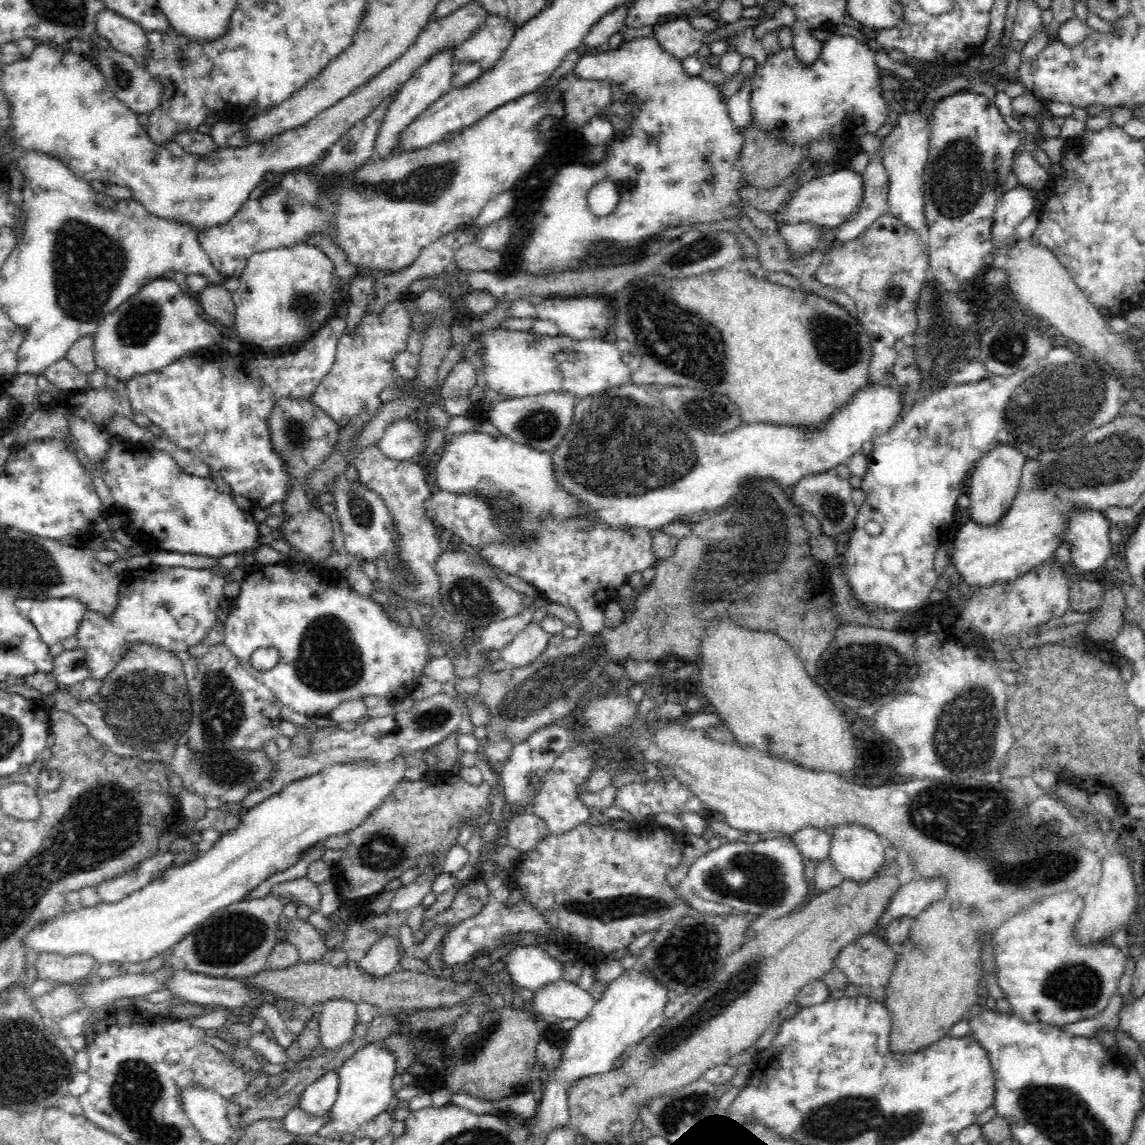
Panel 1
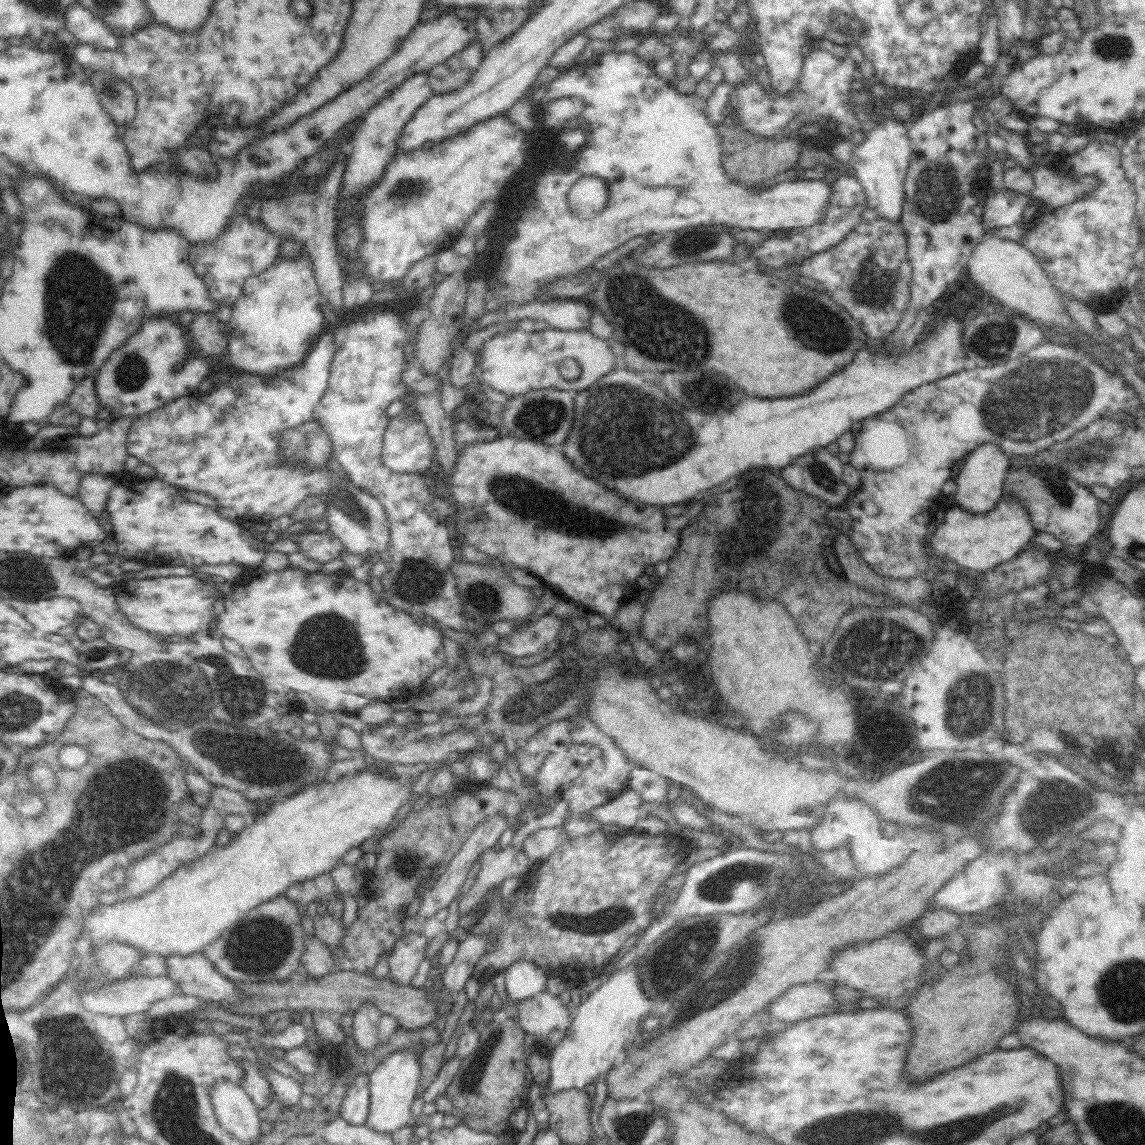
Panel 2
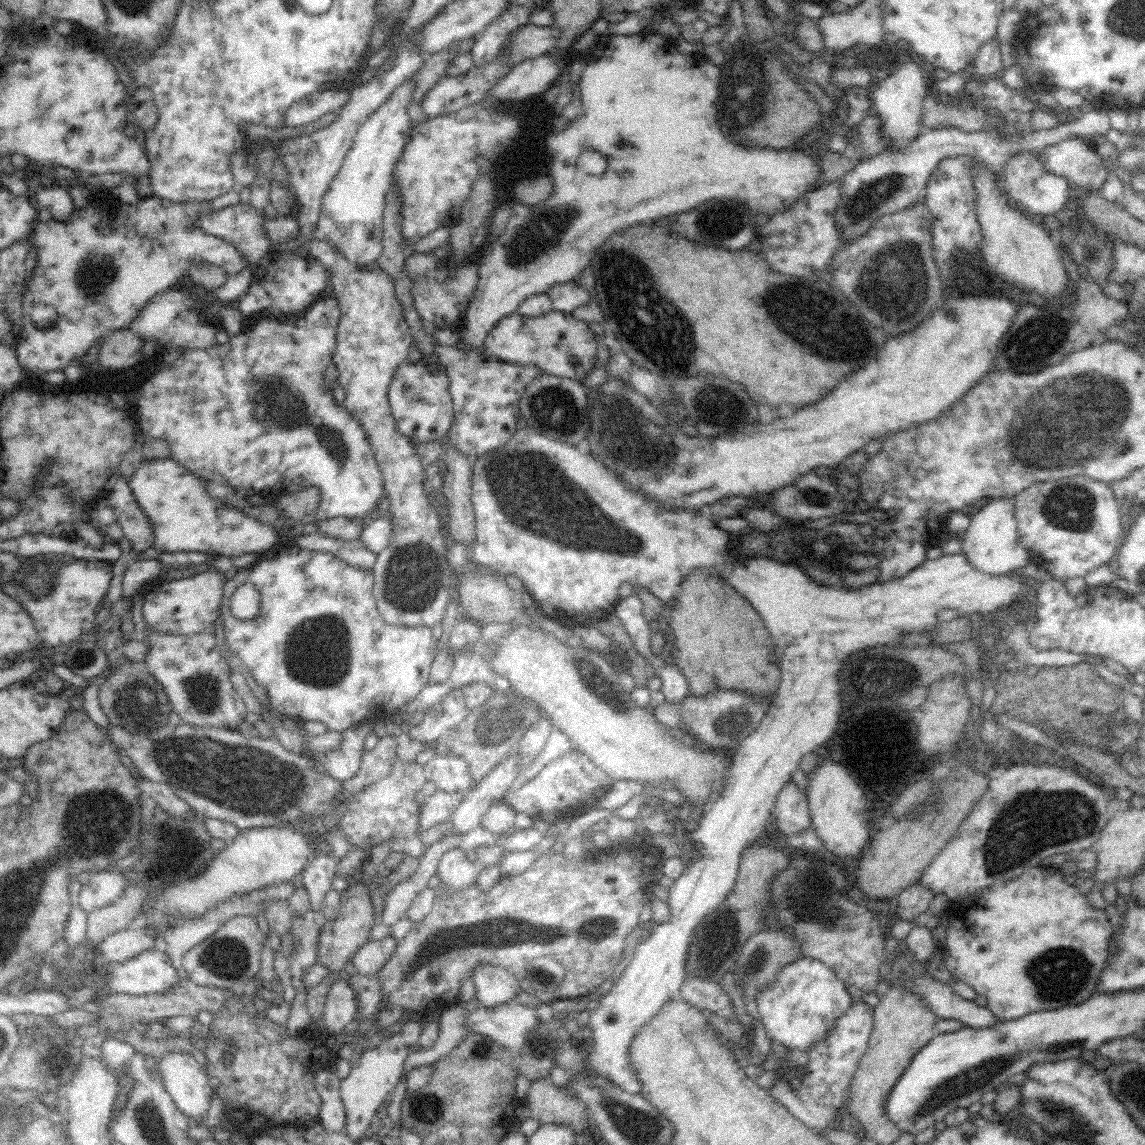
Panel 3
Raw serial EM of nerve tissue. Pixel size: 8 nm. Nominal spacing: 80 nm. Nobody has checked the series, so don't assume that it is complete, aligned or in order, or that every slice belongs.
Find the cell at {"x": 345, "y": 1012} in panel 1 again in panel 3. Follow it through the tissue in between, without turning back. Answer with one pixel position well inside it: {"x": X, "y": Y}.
{"x": 340, "y": 1007}

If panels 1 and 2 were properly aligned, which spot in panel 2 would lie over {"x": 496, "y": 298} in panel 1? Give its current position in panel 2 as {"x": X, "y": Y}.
{"x": 487, "y": 303}

